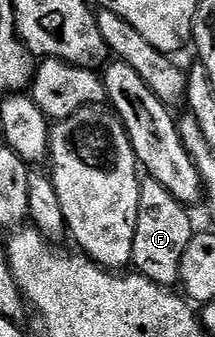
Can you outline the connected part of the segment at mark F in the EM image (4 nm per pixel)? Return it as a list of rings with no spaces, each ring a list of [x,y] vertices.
[[[149,178],[141,181],[140,206],[136,234],[132,242],[132,268],[137,275],[148,278],[162,288],[173,289],[182,279],[182,255],[188,242],[196,235],[187,205],[182,204],[160,182]]]

